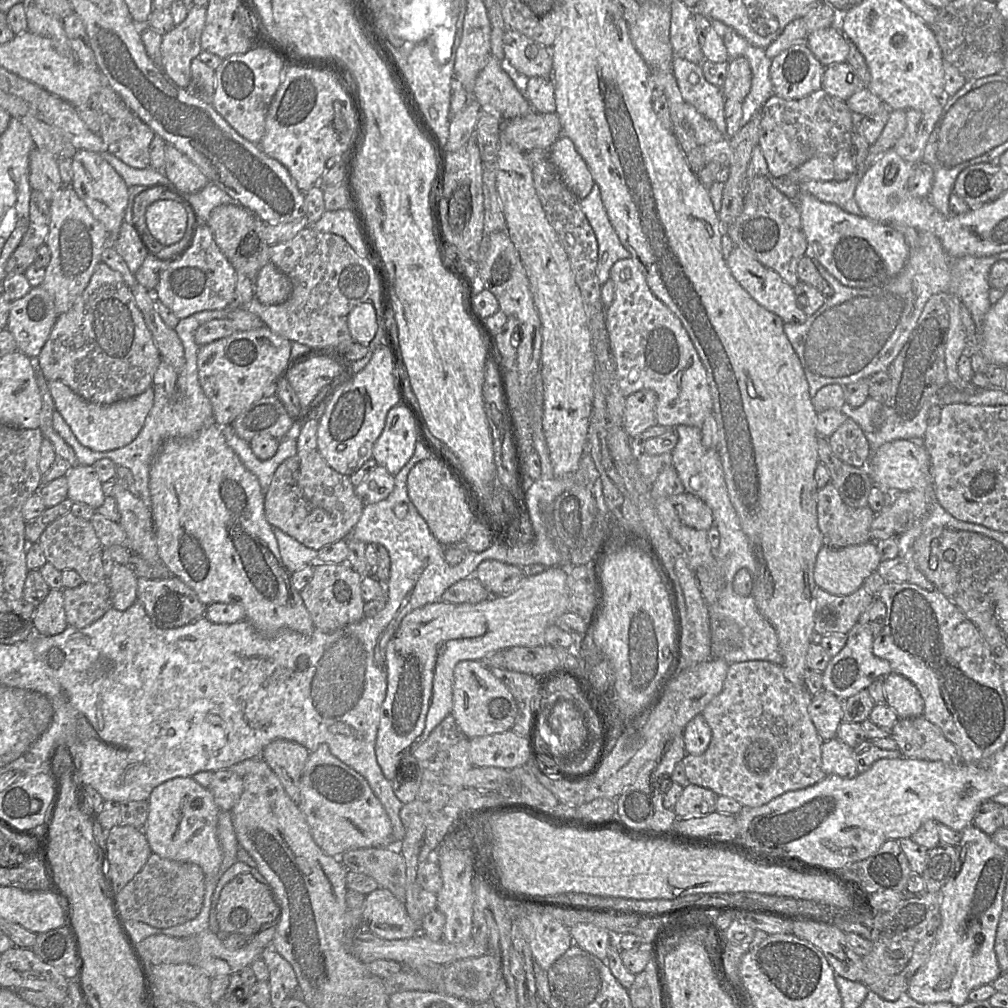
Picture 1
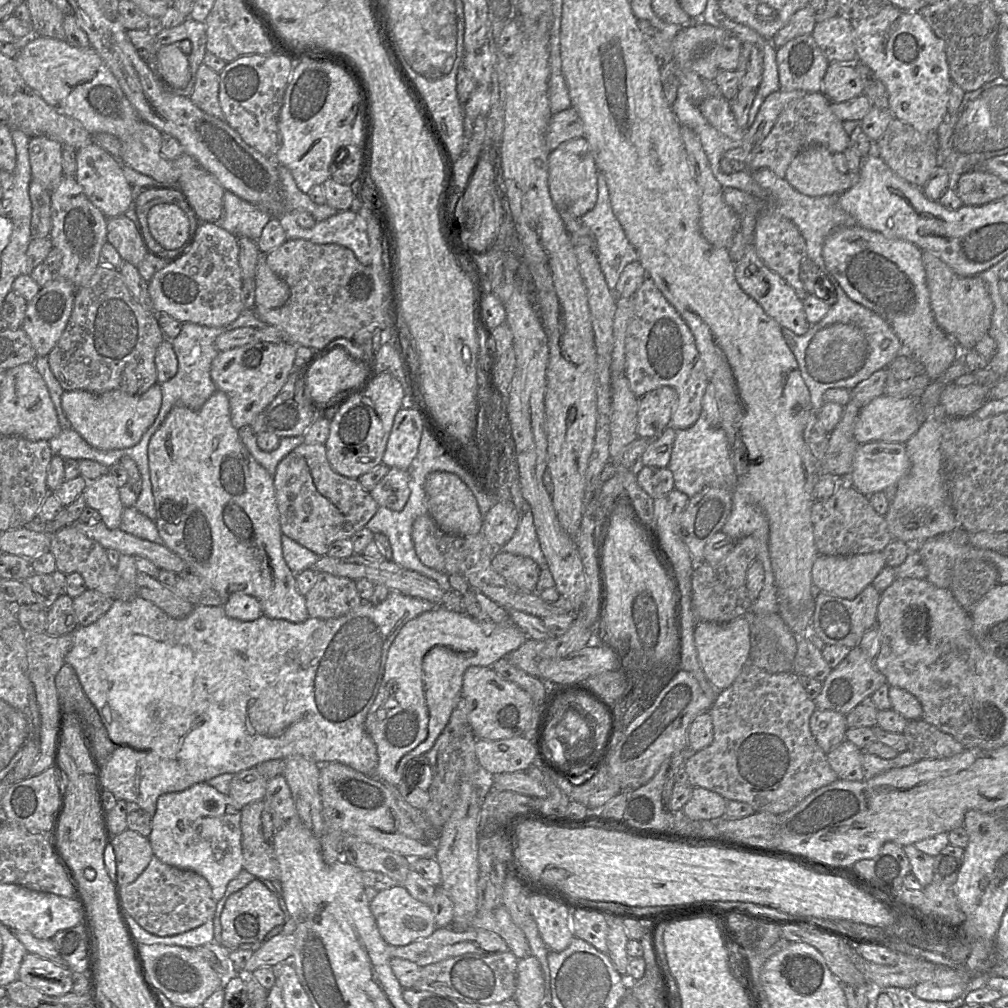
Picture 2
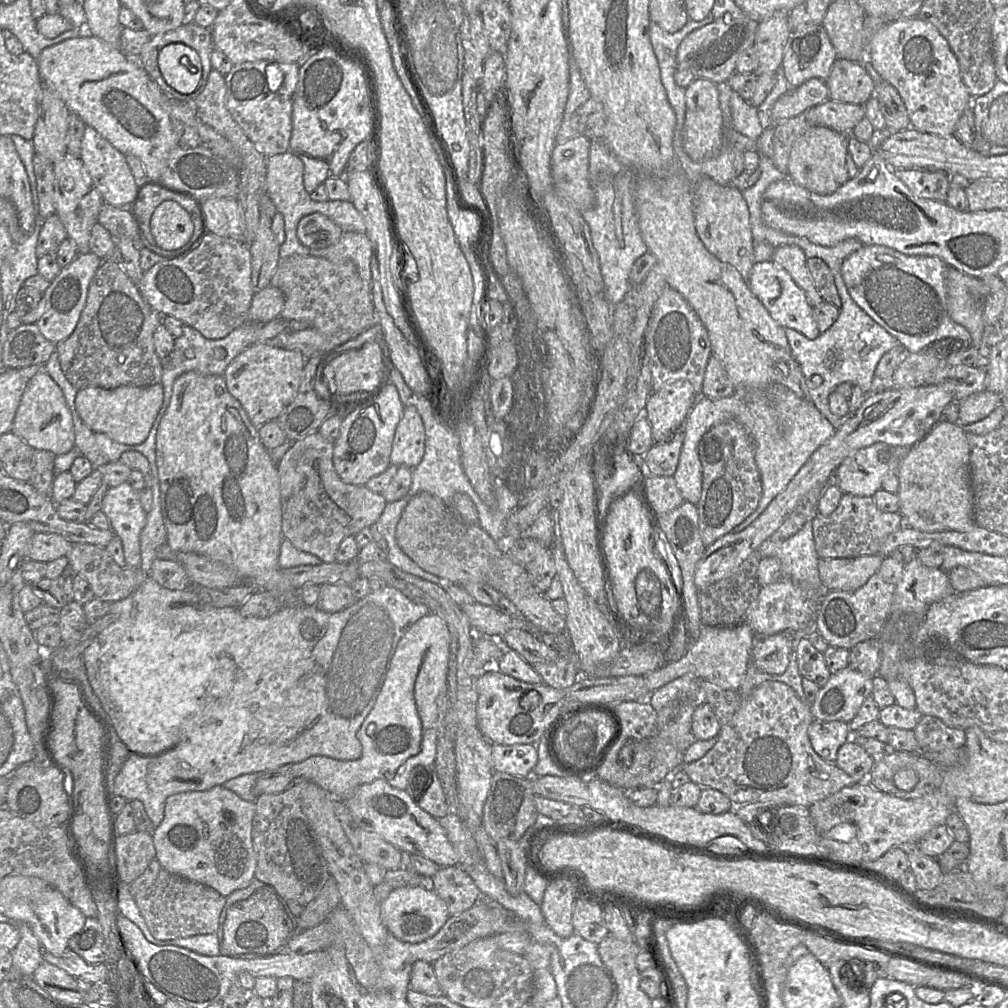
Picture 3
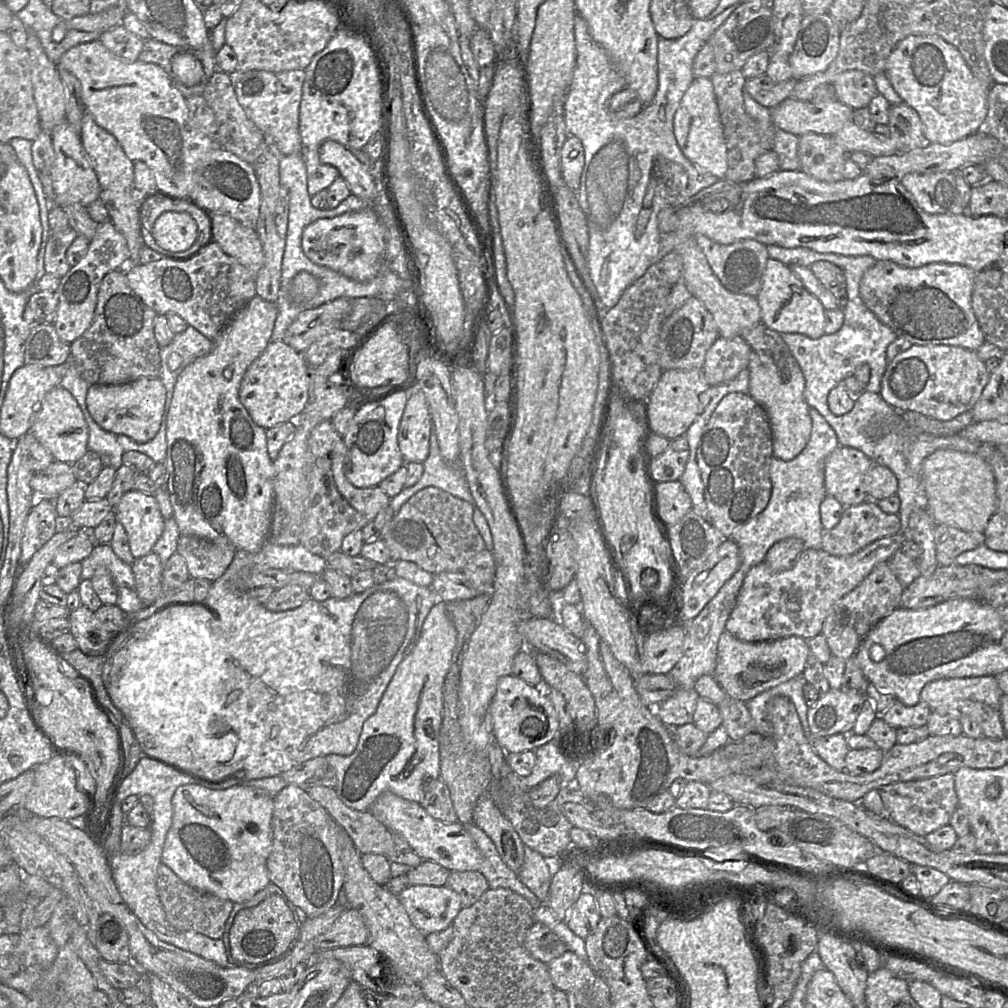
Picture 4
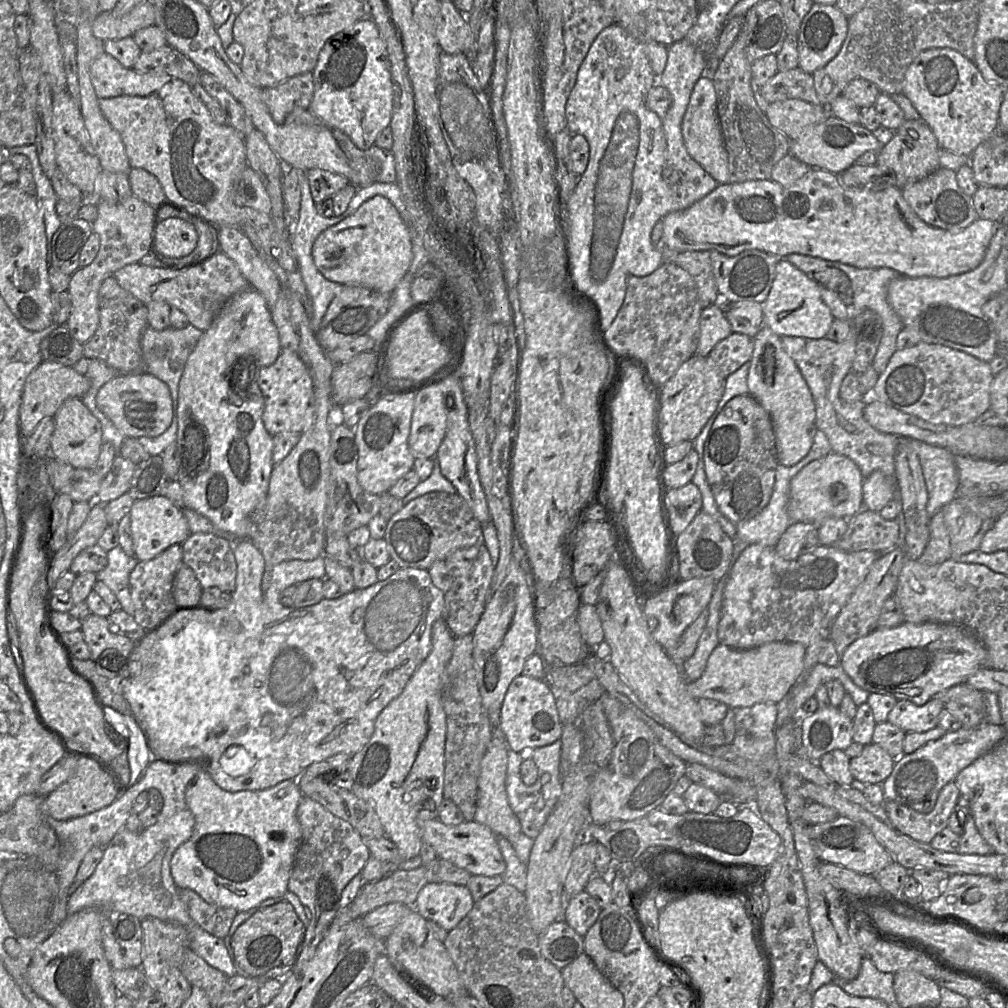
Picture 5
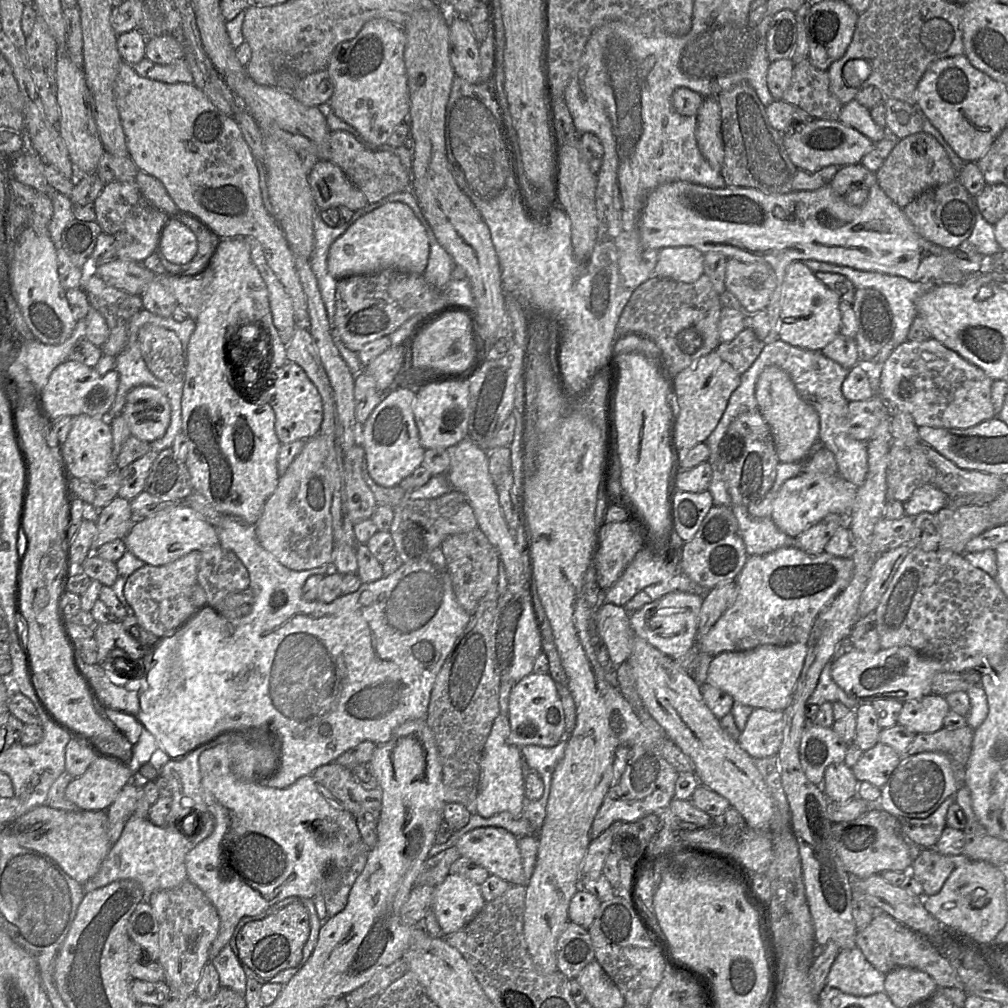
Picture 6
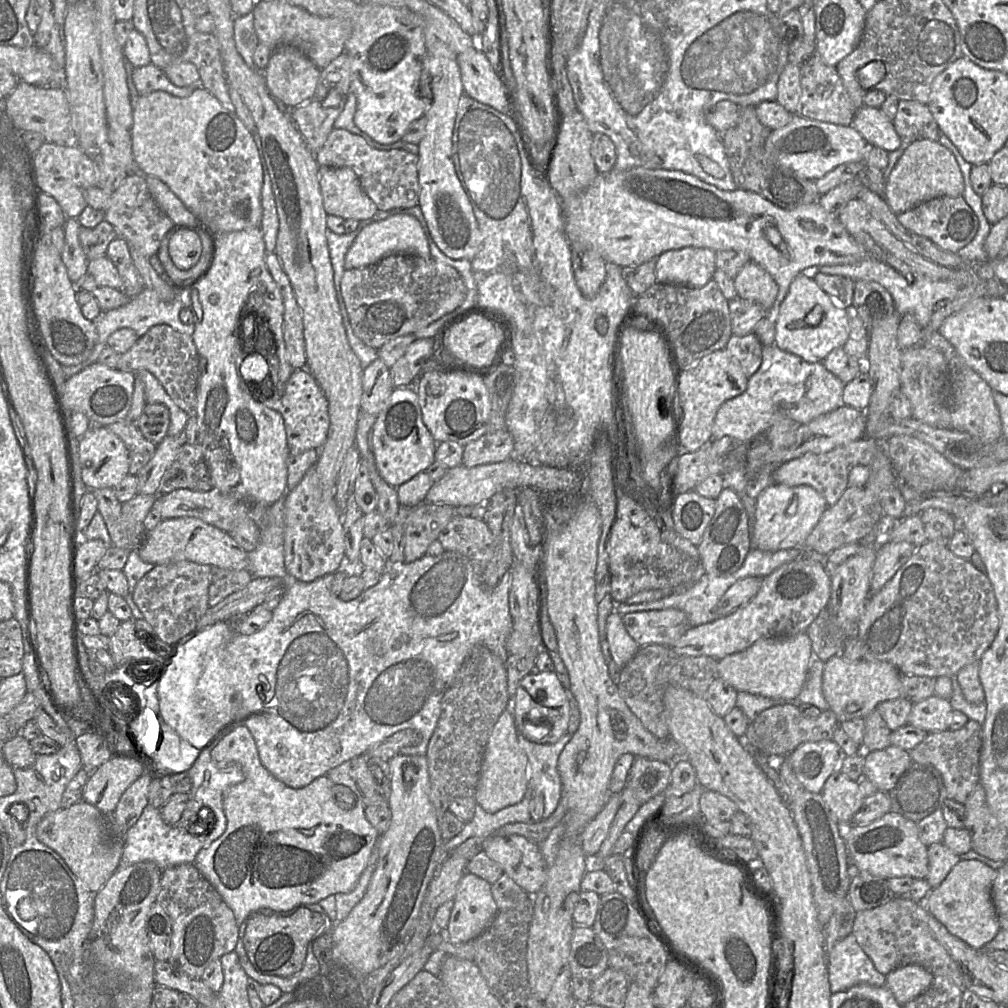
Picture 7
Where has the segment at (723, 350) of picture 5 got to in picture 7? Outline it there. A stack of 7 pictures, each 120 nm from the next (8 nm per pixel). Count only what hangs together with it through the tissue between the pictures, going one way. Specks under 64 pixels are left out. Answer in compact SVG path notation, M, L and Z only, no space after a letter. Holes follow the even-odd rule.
M754 331L743 336L732 335L724 349L739 361L747 377L756 373L762 363L763 345Z

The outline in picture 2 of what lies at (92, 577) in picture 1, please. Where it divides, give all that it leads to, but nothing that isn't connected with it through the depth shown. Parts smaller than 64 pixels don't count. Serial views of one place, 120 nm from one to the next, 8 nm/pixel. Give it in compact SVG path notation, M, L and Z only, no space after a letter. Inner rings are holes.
M72 525L62 527L51 535L49 550L54 555L56 569L64 574L78 572L88 589L115 597L119 582L116 567L108 559L106 550L97 541L87 537Z

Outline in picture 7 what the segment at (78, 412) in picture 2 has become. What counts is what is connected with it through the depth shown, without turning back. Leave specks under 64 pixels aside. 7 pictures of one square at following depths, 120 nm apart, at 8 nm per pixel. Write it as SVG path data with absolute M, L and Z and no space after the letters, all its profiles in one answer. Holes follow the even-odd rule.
M147 403L136 422L141 434L157 445L167 435L170 422L168 408L163 404Z

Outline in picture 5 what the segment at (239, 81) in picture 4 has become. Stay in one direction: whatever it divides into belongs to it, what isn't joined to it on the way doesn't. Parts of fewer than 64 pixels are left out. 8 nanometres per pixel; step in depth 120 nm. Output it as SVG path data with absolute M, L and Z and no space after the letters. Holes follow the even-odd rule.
M312 72L298 74L275 87L263 89L263 100L276 123L283 123L286 117L296 108L308 109L314 96Z

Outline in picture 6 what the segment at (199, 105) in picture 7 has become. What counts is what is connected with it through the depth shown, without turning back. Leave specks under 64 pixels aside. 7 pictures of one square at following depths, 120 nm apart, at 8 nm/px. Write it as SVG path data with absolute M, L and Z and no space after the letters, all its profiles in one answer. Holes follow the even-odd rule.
M122 62L114 84L114 97L128 154L139 171L158 179L178 209L194 214L222 238L253 237L260 243L266 262L291 298L297 328L310 327L307 301L293 261L293 253L282 230L263 204L256 159L233 116L226 116L193 84L168 84L139 76Z

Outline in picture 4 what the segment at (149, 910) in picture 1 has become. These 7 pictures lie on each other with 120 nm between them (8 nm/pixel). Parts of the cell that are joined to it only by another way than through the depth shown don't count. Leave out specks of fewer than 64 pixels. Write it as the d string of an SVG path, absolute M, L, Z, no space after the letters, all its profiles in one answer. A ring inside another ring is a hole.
M163 863L158 867L157 889L166 919L173 929L195 931L212 939L222 937L226 921L233 910L234 903L232 901L191 887Z

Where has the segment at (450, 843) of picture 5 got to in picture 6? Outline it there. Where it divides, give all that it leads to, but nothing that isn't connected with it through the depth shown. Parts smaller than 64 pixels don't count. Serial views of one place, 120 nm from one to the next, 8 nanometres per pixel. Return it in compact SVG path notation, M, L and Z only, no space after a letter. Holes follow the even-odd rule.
M479 827L461 836L454 847L461 857L484 867L490 875L527 886L517 843L518 838L505 829Z

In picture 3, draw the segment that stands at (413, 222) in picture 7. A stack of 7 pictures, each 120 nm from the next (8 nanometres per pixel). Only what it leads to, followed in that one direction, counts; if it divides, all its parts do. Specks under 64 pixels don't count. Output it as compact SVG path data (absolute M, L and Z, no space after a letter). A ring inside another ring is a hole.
M320 213L305 215L297 227L298 239L311 249L325 248L336 243L342 232L334 221Z

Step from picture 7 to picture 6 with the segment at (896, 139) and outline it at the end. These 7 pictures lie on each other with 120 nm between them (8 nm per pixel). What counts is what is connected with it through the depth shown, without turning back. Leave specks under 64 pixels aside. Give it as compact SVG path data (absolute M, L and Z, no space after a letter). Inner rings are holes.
M856 100L842 106L839 121L869 138L873 143L881 141L887 129L879 127L871 118L870 110Z

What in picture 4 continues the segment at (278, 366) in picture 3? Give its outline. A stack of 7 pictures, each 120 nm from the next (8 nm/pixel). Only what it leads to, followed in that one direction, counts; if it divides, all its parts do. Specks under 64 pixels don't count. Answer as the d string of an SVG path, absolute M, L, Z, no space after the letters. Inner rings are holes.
M284 340L270 341L246 370L239 387L239 399L253 421L264 429L295 420L309 399L308 363L304 354Z

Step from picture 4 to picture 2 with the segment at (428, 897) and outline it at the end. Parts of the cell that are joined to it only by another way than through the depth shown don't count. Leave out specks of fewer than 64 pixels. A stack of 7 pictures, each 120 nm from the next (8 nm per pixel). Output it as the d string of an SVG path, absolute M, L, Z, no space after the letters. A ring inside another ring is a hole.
M402 885L379 891L370 902L370 909L380 935L388 945L405 946L429 937L437 929L431 906L413 898Z

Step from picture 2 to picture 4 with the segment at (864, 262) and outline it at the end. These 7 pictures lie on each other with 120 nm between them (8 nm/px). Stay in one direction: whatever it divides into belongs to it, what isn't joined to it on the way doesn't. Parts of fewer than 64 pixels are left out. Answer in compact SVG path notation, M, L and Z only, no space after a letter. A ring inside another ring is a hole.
M877 260L860 281L860 296L881 322L912 345L950 345L975 352L985 343L972 309L976 274L958 264L937 262L909 268L889 260Z

